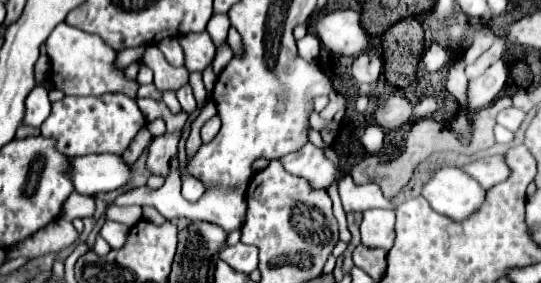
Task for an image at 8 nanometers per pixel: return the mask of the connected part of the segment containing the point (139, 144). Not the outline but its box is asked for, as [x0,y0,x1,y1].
[122,126,150,164]

